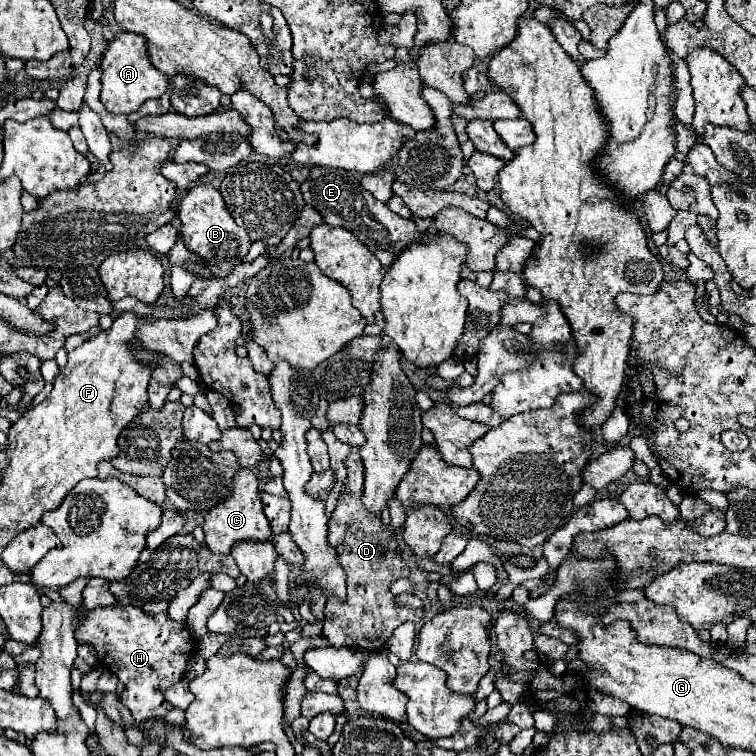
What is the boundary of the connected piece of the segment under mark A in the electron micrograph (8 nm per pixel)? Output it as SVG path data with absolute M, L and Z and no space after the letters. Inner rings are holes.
M122 31L108 45L102 57L102 93L100 99L110 113L130 115L148 99L158 99L166 91L168 77L152 67L146 51L146 37Z

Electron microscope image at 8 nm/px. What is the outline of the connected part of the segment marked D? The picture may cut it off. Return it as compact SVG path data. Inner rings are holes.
M356 447L344 461L346 481L328 521L328 543L334 547L342 569L348 575L348 599L346 605L330 605L338 617L330 617L322 627L324 637L332 647L358 647L364 651L380 651L392 637L394 629L404 621L420 623L424 609L412 609L410 605L398 605L390 593L390 585L410 575L408 563L402 559L402 547L394 535L392 525L384 525L382 517L368 511L362 503L364 489L364 465Z

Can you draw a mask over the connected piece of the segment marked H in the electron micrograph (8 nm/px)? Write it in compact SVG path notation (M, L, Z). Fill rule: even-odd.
M98 607L82 613L74 633L78 643L88 643L98 653L98 663L126 685L120 695L136 721L148 717L164 717L172 705L164 699L164 691L178 683L186 673L186 663L194 655L192 637L184 621L170 621L162 615L148 615L140 607Z

